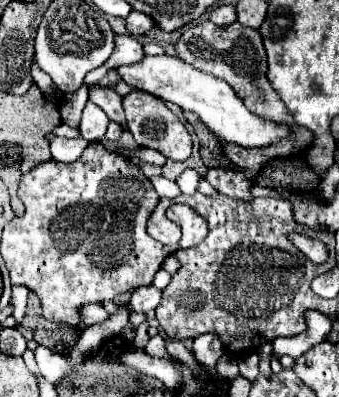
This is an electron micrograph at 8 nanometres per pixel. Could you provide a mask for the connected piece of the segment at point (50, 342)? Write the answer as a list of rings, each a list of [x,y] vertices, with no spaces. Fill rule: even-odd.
[[[28,294],[28,306],[26,306],[26,314],[20,326],[30,330],[38,344],[44,344],[54,354],[60,354],[60,356],[68,356],[70,348],[74,348],[74,344],[80,338],[80,328],[70,328],[68,324],[54,324],[46,320],[42,316],[42,306],[38,304],[38,296],[34,294]],[[58,344],[64,344],[62,352],[56,350]]]

